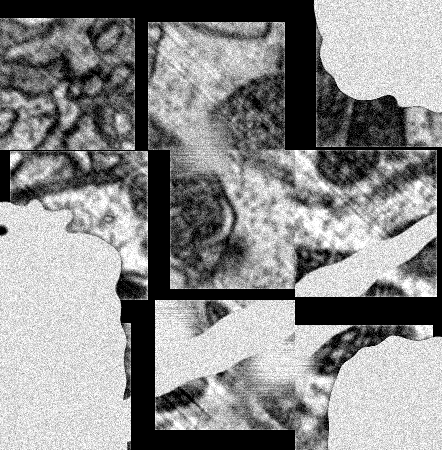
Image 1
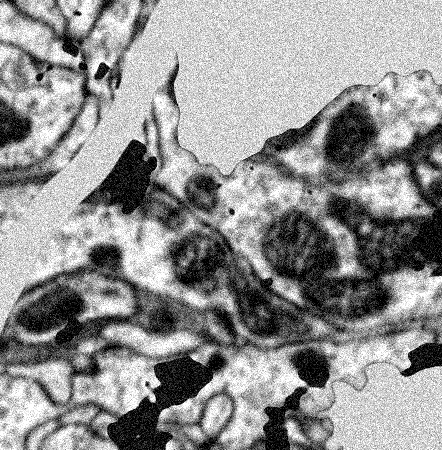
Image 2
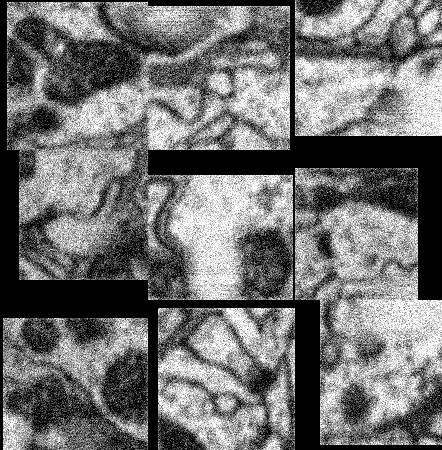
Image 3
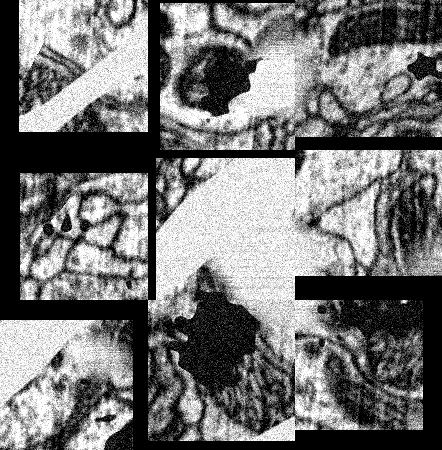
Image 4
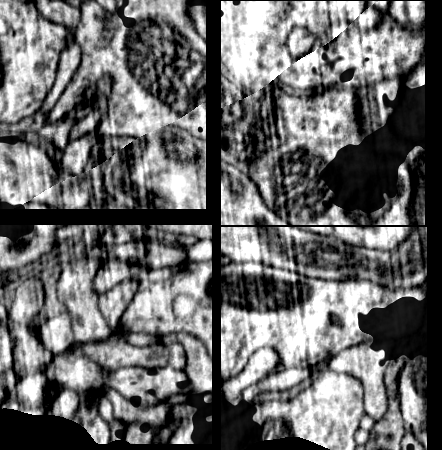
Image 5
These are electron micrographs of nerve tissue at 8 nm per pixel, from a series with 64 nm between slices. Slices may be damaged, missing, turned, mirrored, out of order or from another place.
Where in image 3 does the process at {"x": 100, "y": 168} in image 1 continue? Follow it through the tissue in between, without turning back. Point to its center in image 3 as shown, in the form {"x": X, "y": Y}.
{"x": 405, "y": 37}

